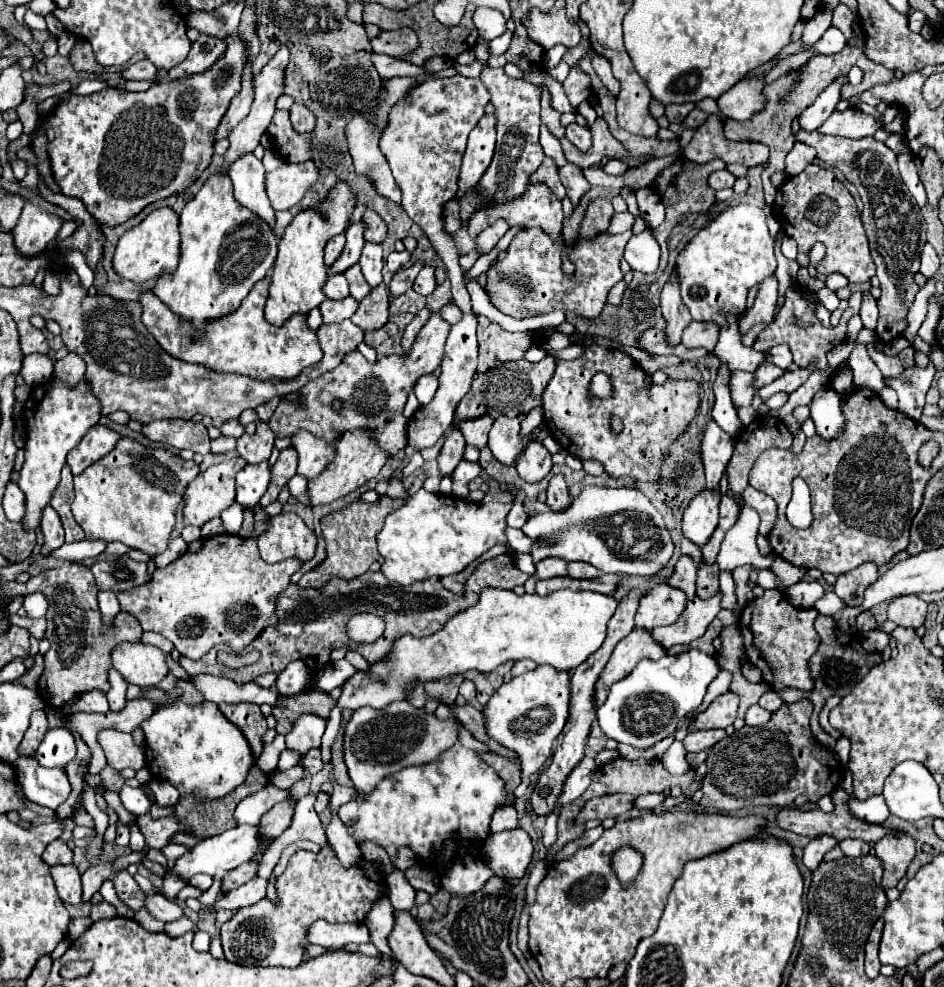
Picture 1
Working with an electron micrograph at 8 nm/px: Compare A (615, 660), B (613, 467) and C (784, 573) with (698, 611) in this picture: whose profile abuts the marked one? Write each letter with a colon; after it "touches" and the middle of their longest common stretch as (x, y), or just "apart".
A: touches (656, 641)
B: apart
C: apart

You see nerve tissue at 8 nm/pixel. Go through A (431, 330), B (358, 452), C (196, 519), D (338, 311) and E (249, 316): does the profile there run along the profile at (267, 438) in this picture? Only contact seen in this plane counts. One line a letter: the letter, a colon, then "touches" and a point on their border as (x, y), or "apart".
A: touches (271, 430)
B: apart
C: touches (243, 459)
D: apart
E: apart

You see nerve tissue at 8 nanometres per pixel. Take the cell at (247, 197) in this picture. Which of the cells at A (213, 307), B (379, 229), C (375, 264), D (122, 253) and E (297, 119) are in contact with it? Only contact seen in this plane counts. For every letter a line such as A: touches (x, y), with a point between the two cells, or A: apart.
A: touches (246, 207)
B: apart
C: apart
D: apart
E: apart

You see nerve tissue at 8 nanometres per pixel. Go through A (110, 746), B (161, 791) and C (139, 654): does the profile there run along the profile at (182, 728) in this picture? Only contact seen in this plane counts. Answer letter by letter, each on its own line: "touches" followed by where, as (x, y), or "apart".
A: touches (144, 755)
B: touches (169, 783)
C: apart

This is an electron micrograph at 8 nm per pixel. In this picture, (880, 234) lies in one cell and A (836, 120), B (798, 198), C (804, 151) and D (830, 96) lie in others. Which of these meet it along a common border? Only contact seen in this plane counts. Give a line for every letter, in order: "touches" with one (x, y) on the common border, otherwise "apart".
A: touches (843, 137)
B: touches (868, 243)
C: touches (808, 145)
D: touches (808, 130)

